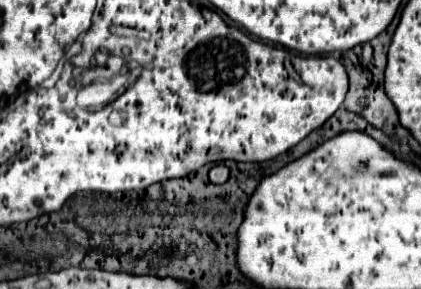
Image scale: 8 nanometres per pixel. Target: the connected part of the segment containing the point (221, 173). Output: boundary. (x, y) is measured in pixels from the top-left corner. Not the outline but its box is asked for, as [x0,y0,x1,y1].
[210,165,228,185]

